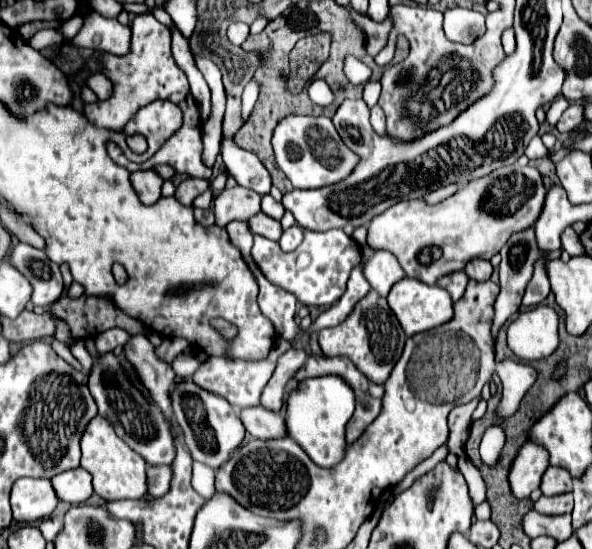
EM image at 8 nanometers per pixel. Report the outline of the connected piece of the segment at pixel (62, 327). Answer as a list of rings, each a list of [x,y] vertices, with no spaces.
[[[57,319],[57,325],[55,325],[55,335],[53,335],[55,339],[59,339],[61,343],[65,343],[65,345],[69,345],[71,341],[75,341],[73,337],[71,337],[71,333],[69,333],[69,327],[67,327],[67,323],[63,321],[63,319]]]

